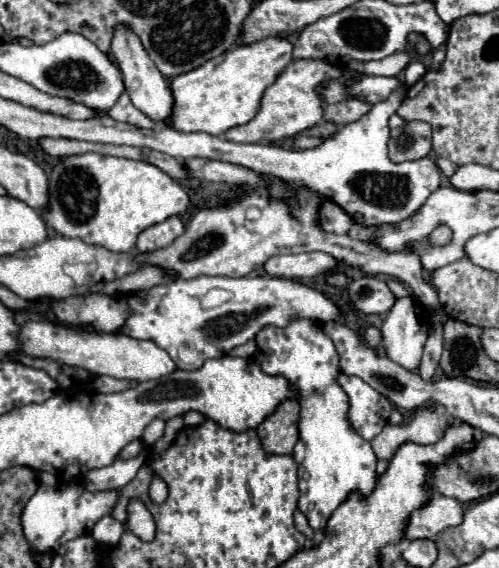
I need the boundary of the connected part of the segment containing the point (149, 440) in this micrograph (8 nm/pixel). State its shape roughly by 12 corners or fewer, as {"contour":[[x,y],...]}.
{"contour":[[155,420],[145,428],[143,442],[147,446],[163,436],[165,420]]}

